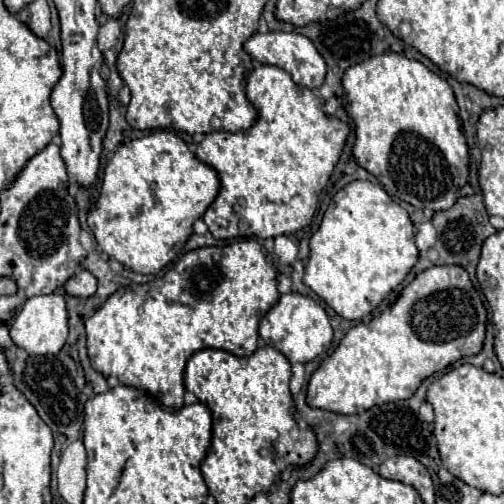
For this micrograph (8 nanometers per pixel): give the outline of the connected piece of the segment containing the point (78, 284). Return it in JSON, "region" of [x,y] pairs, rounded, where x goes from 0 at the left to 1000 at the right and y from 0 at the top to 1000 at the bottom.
{"region":[[[157,536],[149,548],[141,548],[133,560],[129,560],[129,583],[137,587],[149,587],[149,591],[173,591],[173,587],[185,587],[188,575],[192,575],[192,556],[181,540],[173,536]]]}

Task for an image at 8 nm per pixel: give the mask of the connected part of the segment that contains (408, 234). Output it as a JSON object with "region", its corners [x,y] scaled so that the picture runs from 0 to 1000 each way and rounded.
{"region":[[[732,357],[692,361],[665,385],[661,405],[641,425],[633,456],[617,468],[613,496],[613,524],[605,528],[601,560],[688,635],[716,635],[720,627],[736,623],[760,599],[760,591],[800,560],[831,508],[812,425],[776,397],[754,365]]]}

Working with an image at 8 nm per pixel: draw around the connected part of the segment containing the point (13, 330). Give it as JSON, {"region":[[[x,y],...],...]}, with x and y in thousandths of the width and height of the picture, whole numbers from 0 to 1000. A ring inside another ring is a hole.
{"region":[[[89,583],[89,587],[58,591],[22,631],[18,663],[22,663],[22,675],[38,690],[50,690],[65,706],[113,702],[133,675],[133,619],[129,619],[125,587],[121,583]]]}

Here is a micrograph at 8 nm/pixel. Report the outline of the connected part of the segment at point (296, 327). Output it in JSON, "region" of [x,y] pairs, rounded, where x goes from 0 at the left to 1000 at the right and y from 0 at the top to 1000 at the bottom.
{"region":[[[569,579],[569,583],[558,583],[550,603],[518,631],[514,667],[526,675],[530,687],[542,687],[558,702],[565,702],[573,718],[605,722],[637,706],[641,698],[649,698],[649,690],[661,679],[661,651],[653,643],[645,615],[629,595],[589,579]]]}

